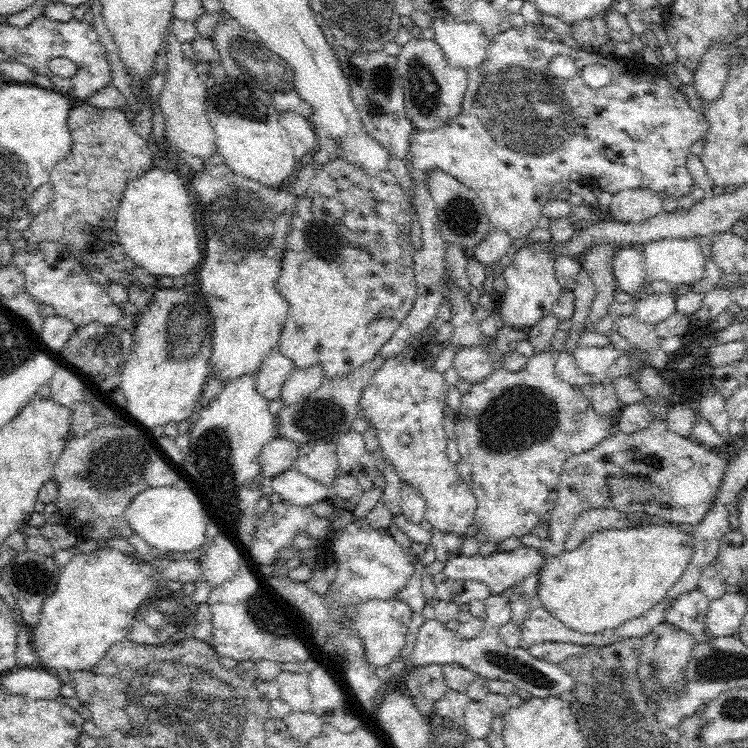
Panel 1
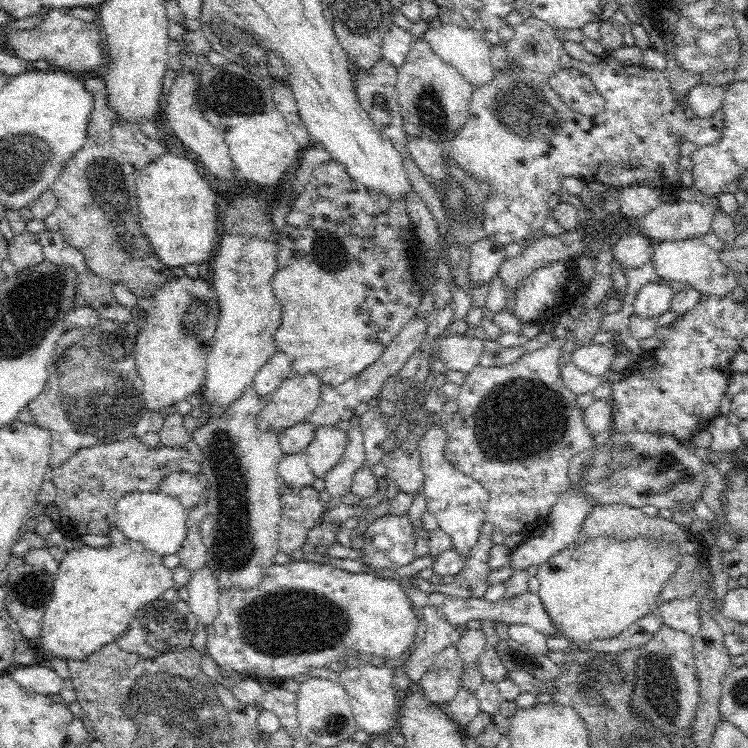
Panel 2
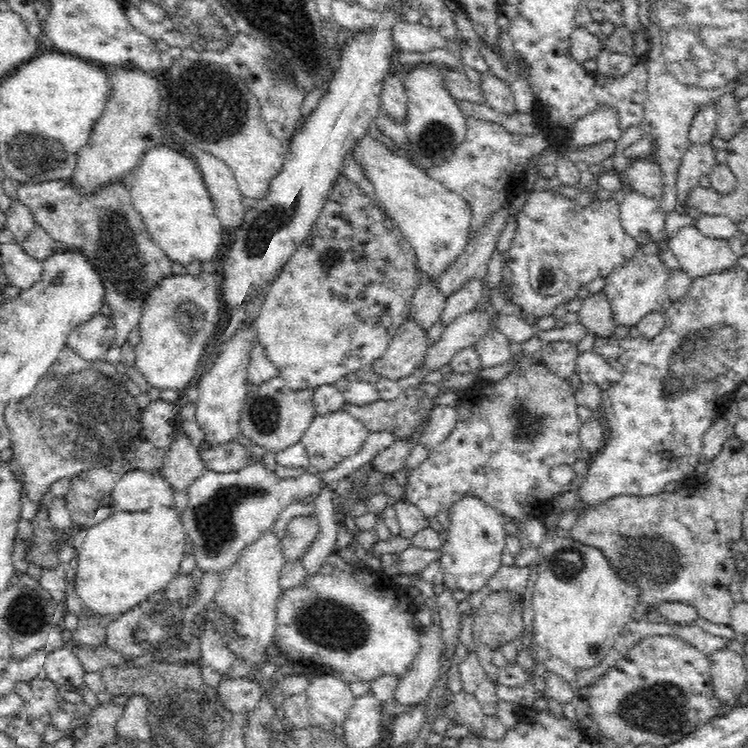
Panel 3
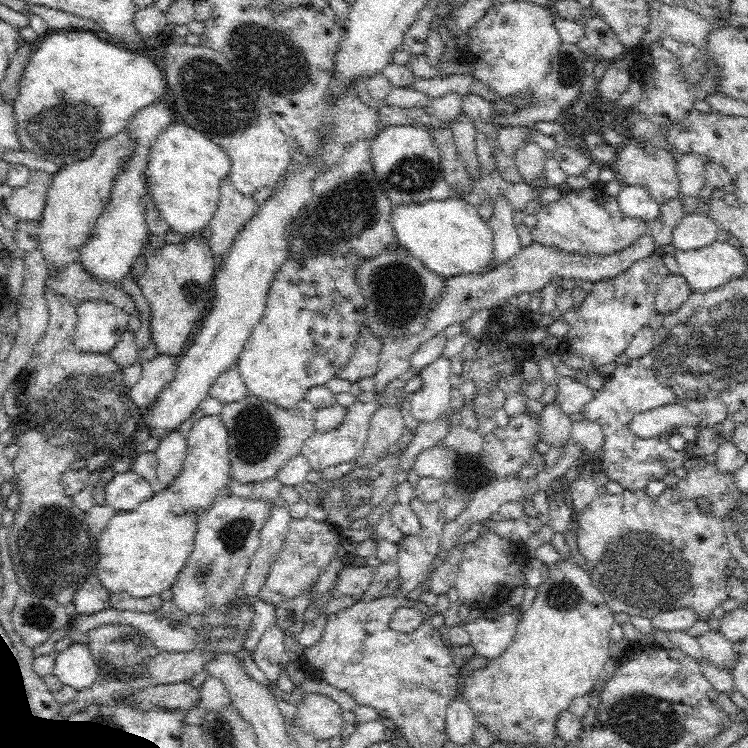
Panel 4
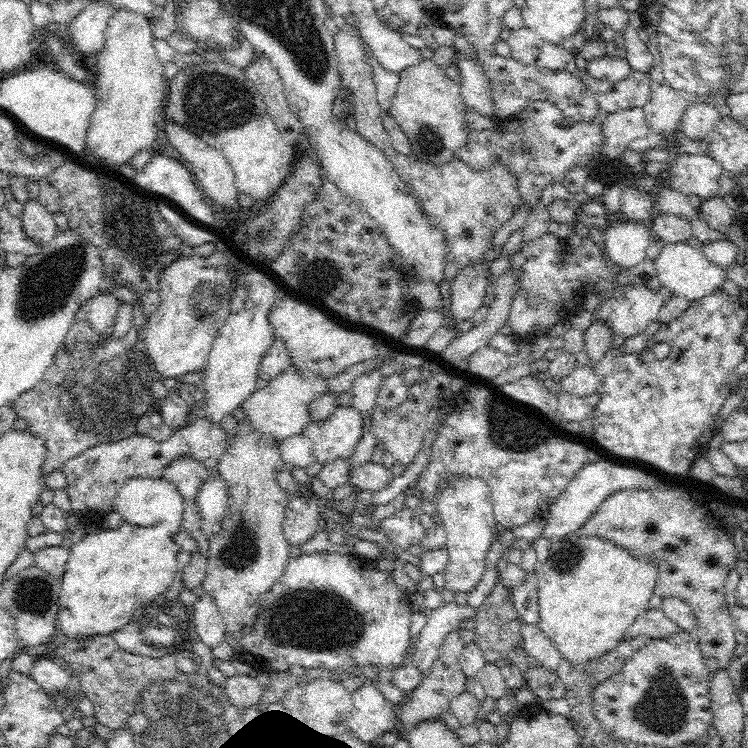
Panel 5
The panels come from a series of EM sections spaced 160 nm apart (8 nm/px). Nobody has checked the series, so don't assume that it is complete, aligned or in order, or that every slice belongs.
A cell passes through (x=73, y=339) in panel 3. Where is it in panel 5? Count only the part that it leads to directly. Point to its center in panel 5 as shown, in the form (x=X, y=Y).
(x=100, y=310)

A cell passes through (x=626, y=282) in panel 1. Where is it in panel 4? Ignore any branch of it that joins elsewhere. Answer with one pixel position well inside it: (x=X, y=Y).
(x=635, y=202)

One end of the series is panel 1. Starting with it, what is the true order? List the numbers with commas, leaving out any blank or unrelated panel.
1, 2, 5, 3, 4

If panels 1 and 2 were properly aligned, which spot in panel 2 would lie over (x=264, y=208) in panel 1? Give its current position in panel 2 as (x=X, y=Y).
(x=268, y=204)

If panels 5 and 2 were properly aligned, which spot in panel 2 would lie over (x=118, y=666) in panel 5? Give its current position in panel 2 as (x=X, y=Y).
(x=116, y=670)

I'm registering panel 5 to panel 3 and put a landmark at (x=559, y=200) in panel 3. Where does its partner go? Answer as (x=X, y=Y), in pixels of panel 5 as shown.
(x=549, y=221)

